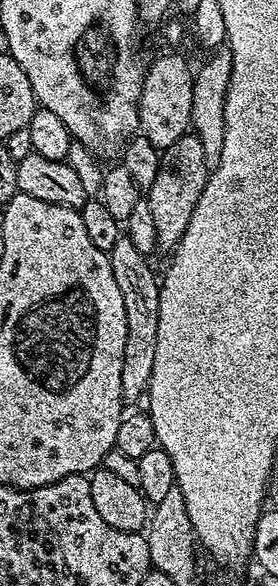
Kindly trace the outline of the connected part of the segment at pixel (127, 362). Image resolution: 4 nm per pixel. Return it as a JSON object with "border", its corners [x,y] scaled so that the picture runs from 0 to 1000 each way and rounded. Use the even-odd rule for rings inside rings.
{"border":[[[432,404],[392,428],[403,473],[432,486],[446,505],[446,555],[460,555],[460,575],[446,575],[446,631],[432,637],[439,684],[453,691],[496,691],[540,666],[547,614],[561,611],[561,567],[576,556],[576,514],[568,512],[572,471],[540,457],[543,444],[475,418],[475,411]]]}

